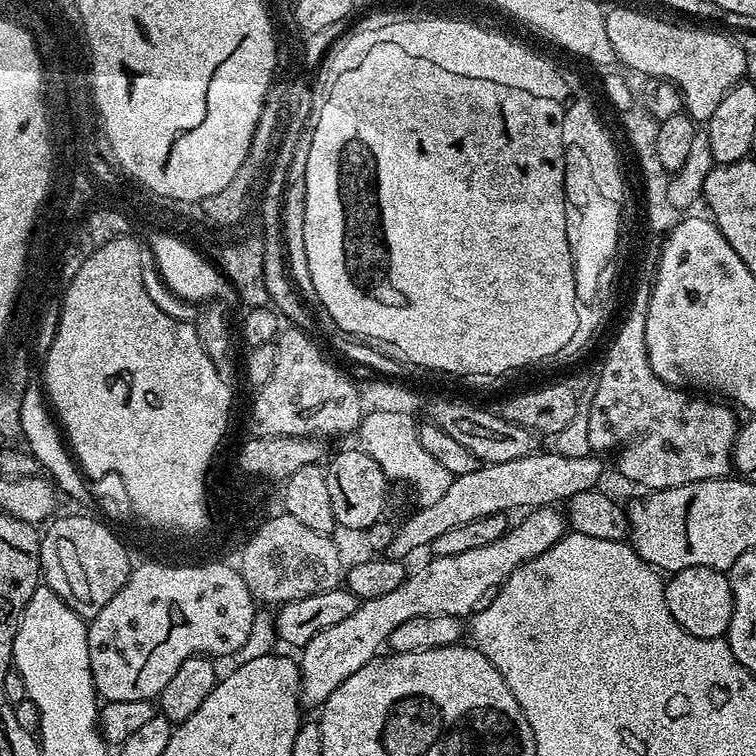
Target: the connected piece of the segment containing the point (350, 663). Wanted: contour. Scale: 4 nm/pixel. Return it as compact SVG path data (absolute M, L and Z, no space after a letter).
M559 507L538 508L525 516L528 517L521 524L513 523L507 534L498 538L498 542L490 542L490 546L478 546L478 550L462 554L432 556L429 564L422 565L417 572L409 571L398 590L361 602L350 618L314 634L298 656L301 705L309 704L313 710L323 706L354 670L362 670L366 662L381 655L390 634L409 618L426 618L430 614L471 617L518 566L530 562L530 558L538 558L538 554L546 554L566 534L566 516Z

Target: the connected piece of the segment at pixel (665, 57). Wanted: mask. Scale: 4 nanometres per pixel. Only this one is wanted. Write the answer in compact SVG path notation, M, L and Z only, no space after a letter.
M616 8L605 15L606 34L610 37L615 59L621 60L628 68L640 72L641 77L653 76L669 80L680 90L684 100L683 111L696 122L707 122L718 110L718 102L730 94L730 90L745 79L744 71L748 68L748 56L728 36L720 32L711 32L711 27L683 28L680 24L671 24L668 20L659 20L656 16L647 16L644 12L635 12L632 8Z

